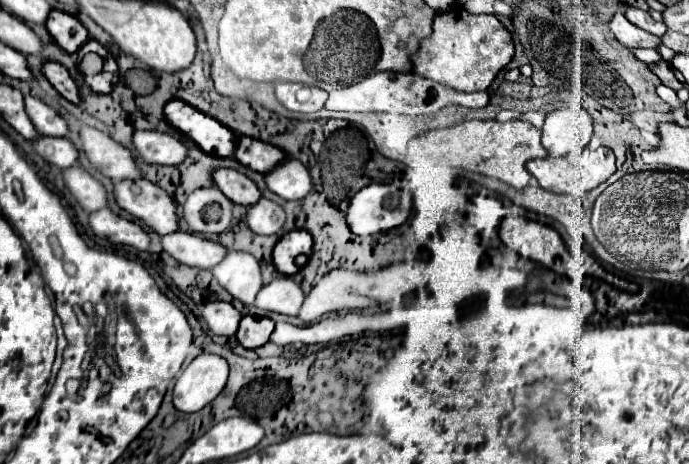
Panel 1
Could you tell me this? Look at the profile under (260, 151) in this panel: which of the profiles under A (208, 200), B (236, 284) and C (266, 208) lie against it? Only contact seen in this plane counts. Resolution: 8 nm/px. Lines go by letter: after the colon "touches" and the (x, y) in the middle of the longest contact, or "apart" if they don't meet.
A: apart
B: apart
C: apart

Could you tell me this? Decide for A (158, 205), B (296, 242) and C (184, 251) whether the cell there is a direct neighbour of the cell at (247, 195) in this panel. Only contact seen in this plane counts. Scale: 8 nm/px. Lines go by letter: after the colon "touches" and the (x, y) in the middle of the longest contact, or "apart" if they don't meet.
A: apart
B: apart
C: apart

